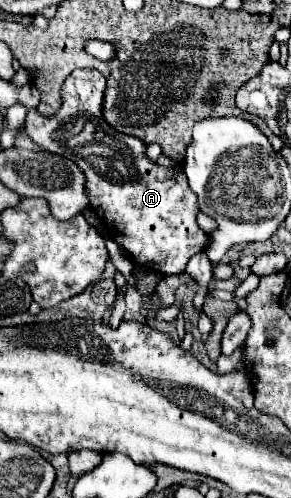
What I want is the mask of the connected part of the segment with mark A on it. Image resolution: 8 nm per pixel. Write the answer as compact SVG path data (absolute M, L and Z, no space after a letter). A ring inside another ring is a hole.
M74 69L62 85L60 91L62 105L56 111L56 115L44 117L36 109L28 111L26 133L44 151L68 157L84 171L92 209L104 221L104 225L114 235L114 241L122 247L122 251L128 253L134 267L152 269L162 275L182 273L190 257L204 251L204 247L208 245L208 235L196 223L196 213L198 213L196 195L190 191L182 171L178 171L176 167L160 167L156 163L150 163L146 159L146 145L140 139L124 135L106 123L106 119L102 117L104 91L106 91L106 79L102 73L94 69Z

